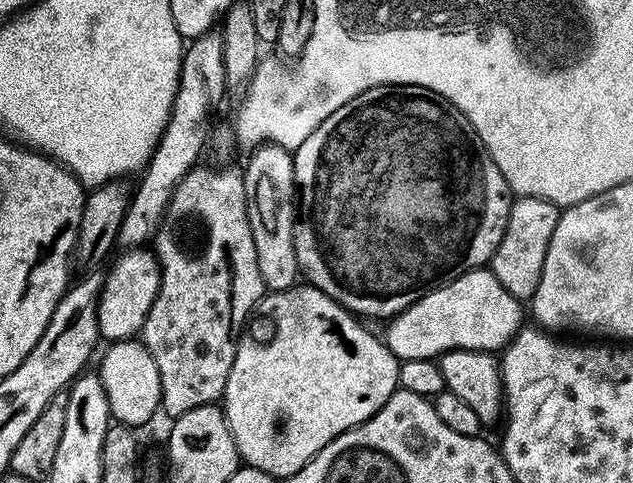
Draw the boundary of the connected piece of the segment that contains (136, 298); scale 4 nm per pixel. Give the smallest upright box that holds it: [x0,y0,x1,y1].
[97,248,161,342]

